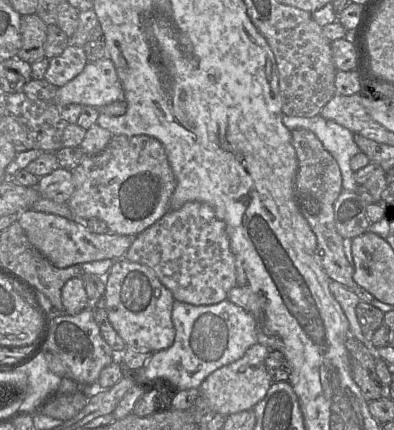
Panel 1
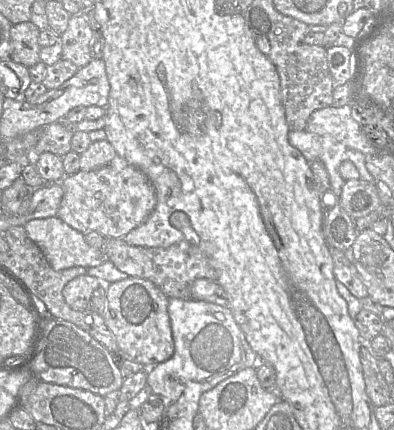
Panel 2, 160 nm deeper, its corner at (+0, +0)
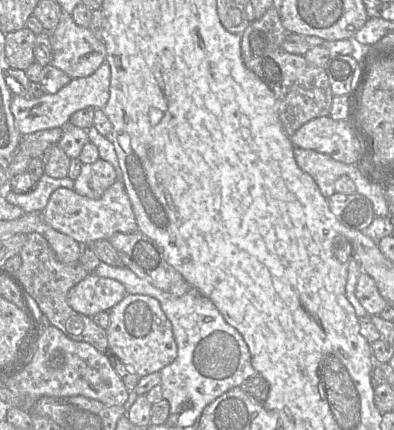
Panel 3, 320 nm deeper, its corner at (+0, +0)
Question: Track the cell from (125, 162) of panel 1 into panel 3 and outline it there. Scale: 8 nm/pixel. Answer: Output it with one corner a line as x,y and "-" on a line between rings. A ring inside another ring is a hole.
117,179
99,199
79,195
74,189
56,189
44,209
44,223
81,245
108,240
116,233
133,233
138,229
131,201
121,179

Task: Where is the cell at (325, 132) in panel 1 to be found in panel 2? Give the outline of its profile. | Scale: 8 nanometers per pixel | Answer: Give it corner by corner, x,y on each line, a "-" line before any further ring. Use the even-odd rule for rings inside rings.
306,130
288,133
289,143
297,148
310,163
320,160
324,163
330,179
330,190
340,197
345,180
339,173
339,167
344,161
351,161
357,168
360,178
374,183
374,178
366,166
365,154
351,149
332,137
325,137

